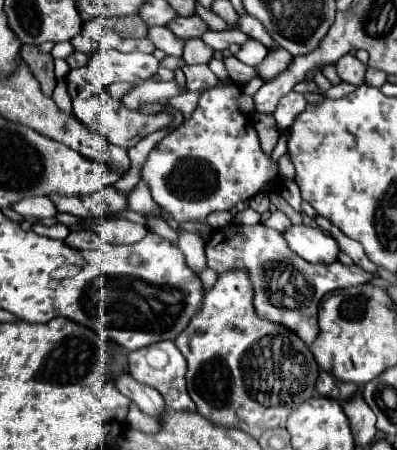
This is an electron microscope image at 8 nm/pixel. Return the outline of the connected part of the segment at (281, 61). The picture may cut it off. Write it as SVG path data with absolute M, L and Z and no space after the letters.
M276 49L276 51L270 51L266 55L266 59L258 65L258 75L262 79L274 79L276 75L280 75L282 71L286 71L292 63L292 55L286 51L286 49Z

